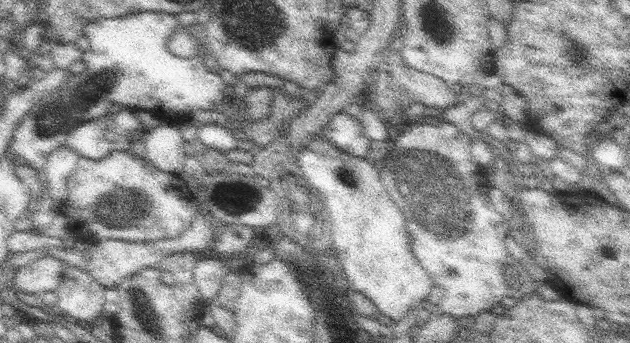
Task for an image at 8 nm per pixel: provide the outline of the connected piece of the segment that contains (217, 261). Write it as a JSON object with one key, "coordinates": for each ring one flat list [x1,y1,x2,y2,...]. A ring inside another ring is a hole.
{"coordinates":[[201,256,197,260,197,264,193,268,193,280,201,292,203,304,209,304,211,300,217,298,227,272,229,272,229,266,225,264,225,258]]}

